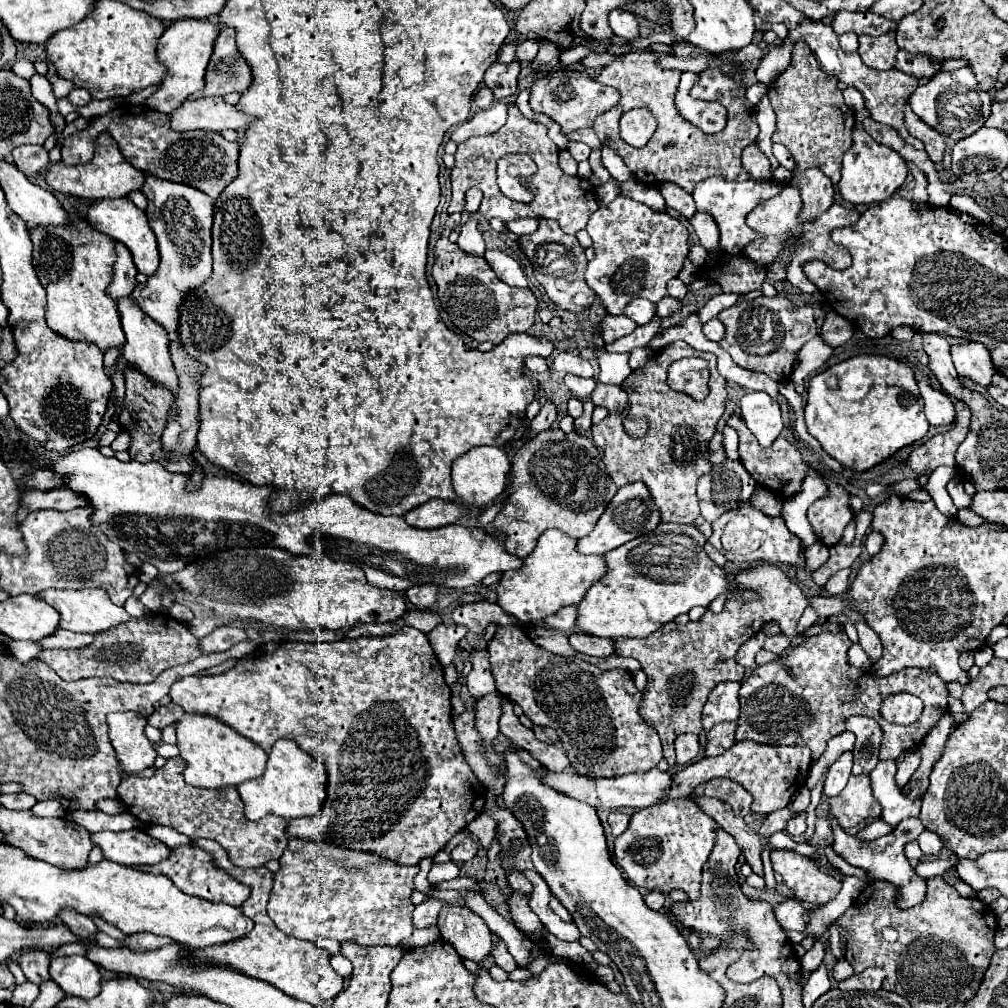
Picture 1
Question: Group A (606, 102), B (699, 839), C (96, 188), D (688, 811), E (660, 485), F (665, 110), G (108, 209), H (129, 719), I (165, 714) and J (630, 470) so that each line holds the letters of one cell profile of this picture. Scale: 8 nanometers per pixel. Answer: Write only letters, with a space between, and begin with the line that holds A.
A
B D
C
E J
F
G
H
I

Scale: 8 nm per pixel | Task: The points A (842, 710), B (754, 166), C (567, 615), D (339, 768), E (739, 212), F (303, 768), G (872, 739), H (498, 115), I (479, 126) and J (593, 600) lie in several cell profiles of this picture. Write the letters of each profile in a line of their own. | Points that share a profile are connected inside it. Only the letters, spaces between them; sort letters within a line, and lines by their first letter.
A
B
C
D
E
F
G
H I
J

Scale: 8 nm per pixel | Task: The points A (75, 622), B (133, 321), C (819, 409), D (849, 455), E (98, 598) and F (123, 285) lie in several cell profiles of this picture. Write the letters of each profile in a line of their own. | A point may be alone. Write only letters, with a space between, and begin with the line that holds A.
A E
B
C D
F

